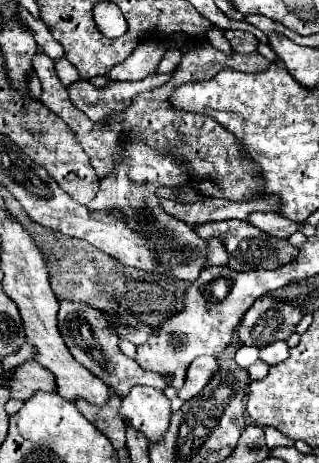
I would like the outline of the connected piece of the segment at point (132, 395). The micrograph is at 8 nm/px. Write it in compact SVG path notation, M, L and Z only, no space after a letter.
M134 387L120 407L120 417L128 427L140 429L150 443L158 443L170 425L170 401L164 391L152 387Z

